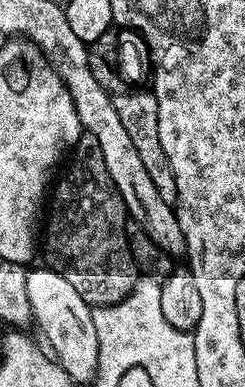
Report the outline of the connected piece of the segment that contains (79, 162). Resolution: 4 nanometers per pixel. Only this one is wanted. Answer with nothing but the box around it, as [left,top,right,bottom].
[42,133,138,306]

